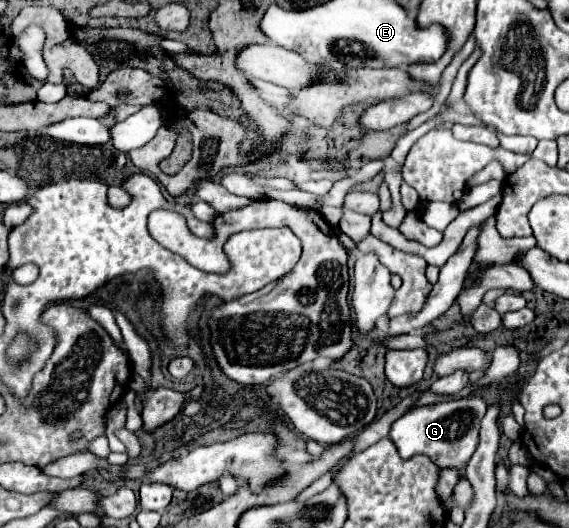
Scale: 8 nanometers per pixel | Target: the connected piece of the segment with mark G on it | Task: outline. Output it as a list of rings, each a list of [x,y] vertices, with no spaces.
[[[479,396],[421,406],[403,414],[399,420],[395,420],[395,424],[391,426],[389,438],[393,440],[401,458],[409,460],[417,454],[425,454],[441,468],[455,468],[463,476],[465,464],[477,448],[479,424],[481,424],[481,418],[485,416],[485,410],[487,406]]]

